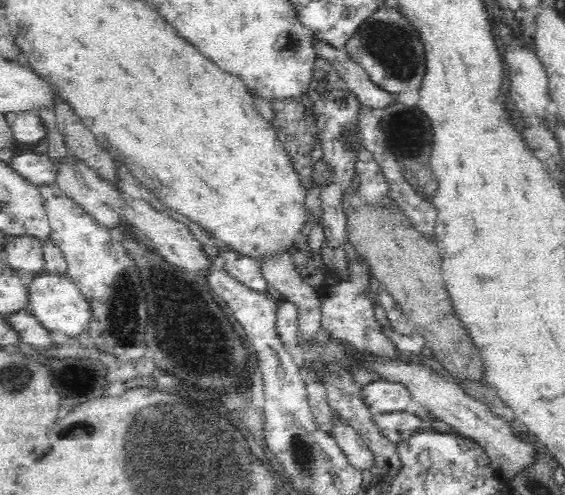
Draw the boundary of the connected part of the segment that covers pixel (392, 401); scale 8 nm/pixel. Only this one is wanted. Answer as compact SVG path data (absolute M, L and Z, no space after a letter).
M379 378L363 387L363 400L373 412L394 412L407 409L411 392L399 382Z

